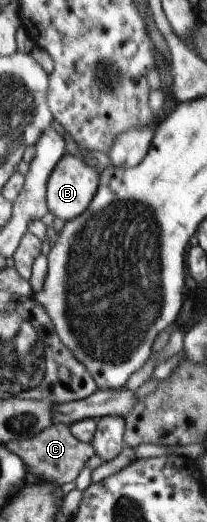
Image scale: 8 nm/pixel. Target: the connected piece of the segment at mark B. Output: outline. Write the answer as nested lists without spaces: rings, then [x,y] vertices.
[[[72,151],[65,153],[52,168],[45,183],[45,202],[47,211],[62,222],[70,221],[80,215],[92,199],[98,187],[99,173]]]

